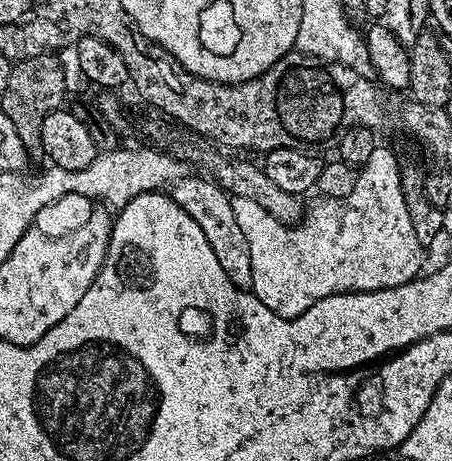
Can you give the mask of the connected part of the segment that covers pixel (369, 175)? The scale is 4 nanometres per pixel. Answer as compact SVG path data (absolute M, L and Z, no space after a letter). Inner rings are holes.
M376 145L373 156L358 171L359 179L344 198L324 197L315 207L306 211L301 224L296 225L295 246L299 246L299 258L303 258L303 266L307 266L307 294L287 294L287 298L263 298L261 304L282 318L301 316L317 300L325 300L325 296L334 294L353 294L356 290L384 290L412 282L420 277L423 266L424 243L417 240L417 232L413 232L413 220L409 220L409 208L405 204L405 196L401 188L399 175L401 162L387 146Z

